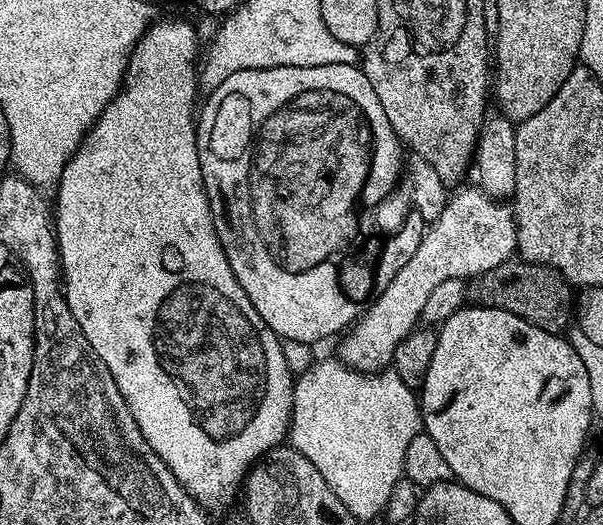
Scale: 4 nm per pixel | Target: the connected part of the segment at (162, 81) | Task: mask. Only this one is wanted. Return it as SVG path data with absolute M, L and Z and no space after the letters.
M169 19L166 23L157 21L147 28L129 57L123 89L118 91L117 96L94 121L79 149L67 161L60 183L56 184L55 234L57 250L61 252L61 273L67 305L71 305L75 321L79 321L79 329L83 329L91 349L95 349L103 365L107 365L111 377L115 377L115 385L119 385L123 401L127 401L143 437L147 437L147 445L155 449L157 456L167 465L167 469L171 469L171 473L175 473L186 493L196 503L212 509L227 506L236 495L238 498L249 468L272 447L282 446L286 442L293 412L295 375L289 371L287 361L284 360L282 340L265 324L263 317L255 313L255 305L251 305L251 297L243 293L243 285L239 285L227 261L227 253L223 253L223 245L215 233L211 205L207 201L199 165L195 107L193 111L193 102L199 96L197 39L199 40L198 28L181 19Z

